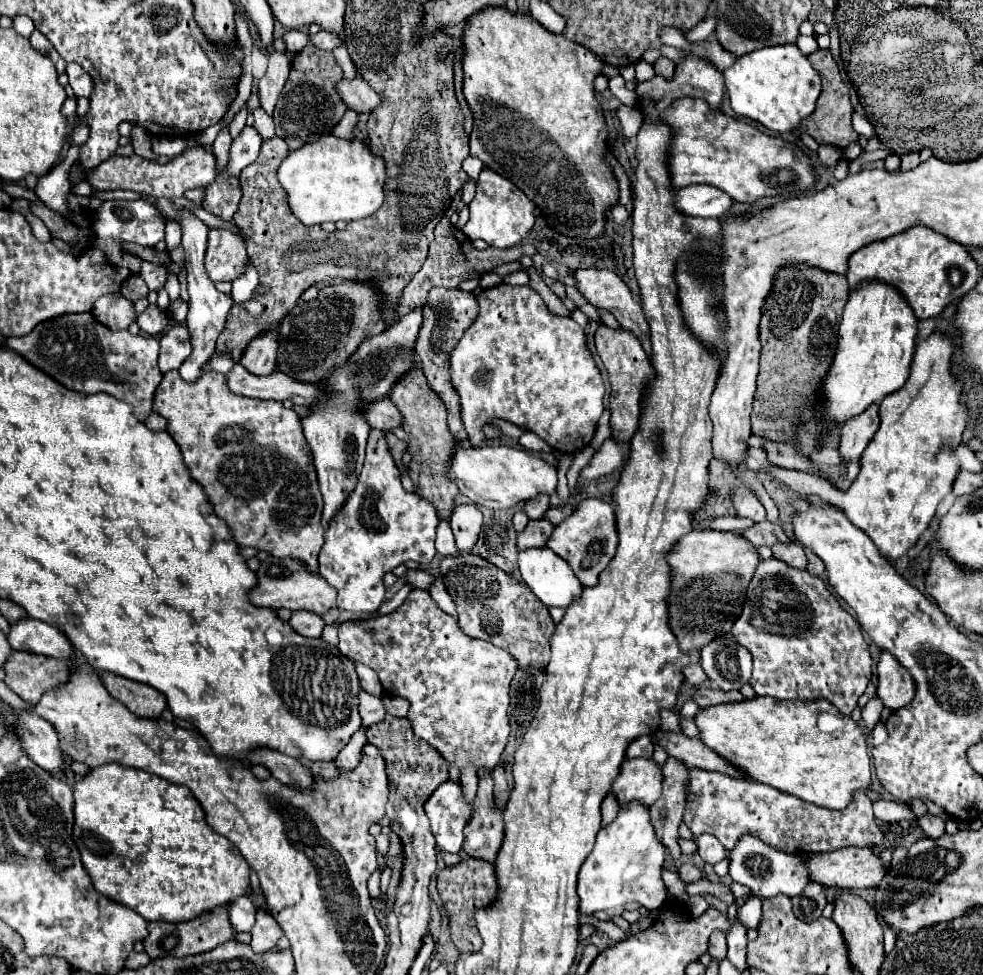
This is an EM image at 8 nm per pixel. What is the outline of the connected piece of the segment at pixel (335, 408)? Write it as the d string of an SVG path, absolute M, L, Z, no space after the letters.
M415 307L413 311L409 311L409 315L401 317L401 321L397 321L389 331L363 341L357 353L327 379L325 389L331 393L331 397L323 397L319 403L311 405L313 413L303 419L303 431L313 453L313 465L323 495L323 529L329 527L333 515L345 505L345 499L349 497L349 491L353 491L353 487L357 485L363 467L369 423L361 417L359 405L387 397L387 393L393 389L393 383L397 383L397 379L413 367L415 339L419 327L421 307Z

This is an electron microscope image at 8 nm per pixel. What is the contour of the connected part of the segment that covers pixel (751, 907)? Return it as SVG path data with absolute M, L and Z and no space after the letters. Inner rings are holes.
M759 897L747 899L747 903L739 909L737 917L747 929L757 929L761 921L761 899Z

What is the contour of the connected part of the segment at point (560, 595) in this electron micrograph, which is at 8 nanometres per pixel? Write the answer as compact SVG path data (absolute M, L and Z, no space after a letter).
M543 547L543 549L525 549L519 553L519 571L521 571L521 579L527 583L527 587L537 595L537 599L547 605L547 607L563 607L567 609L573 601L579 599L579 595L583 593L583 585L579 583L579 579L573 575L571 567L565 563L565 559L561 559L559 555L555 555L551 549Z

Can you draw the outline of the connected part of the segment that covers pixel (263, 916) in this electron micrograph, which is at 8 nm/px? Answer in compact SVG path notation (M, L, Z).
M259 909L257 911L257 923L253 925L251 935L253 935L253 939L251 939L253 951L263 953L263 951L273 949L283 933L281 933L279 923L271 917L271 913L265 909Z

